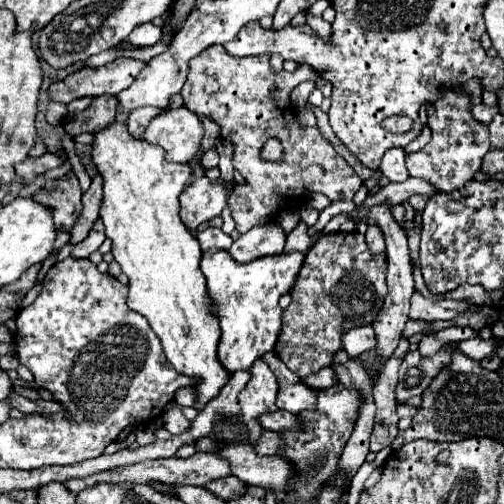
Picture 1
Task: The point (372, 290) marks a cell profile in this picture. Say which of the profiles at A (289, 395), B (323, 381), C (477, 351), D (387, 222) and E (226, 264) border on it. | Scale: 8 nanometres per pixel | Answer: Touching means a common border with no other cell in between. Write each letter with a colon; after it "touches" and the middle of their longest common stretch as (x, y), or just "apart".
A: touches (286, 365)
B: touches (316, 371)
C: apart
D: touches (386, 286)
E: touches (298, 272)

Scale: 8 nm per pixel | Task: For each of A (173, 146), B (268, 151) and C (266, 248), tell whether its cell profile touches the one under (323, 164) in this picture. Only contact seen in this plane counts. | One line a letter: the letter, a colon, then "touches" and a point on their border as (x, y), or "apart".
A: touches (191, 111)
B: touches (262, 147)
C: touches (258, 225)

